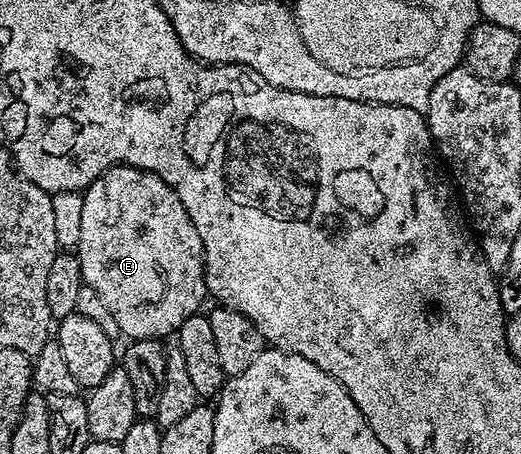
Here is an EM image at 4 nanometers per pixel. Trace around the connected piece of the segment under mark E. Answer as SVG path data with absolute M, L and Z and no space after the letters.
M112 166L83 191L83 206L81 219L81 235L79 244L76 247L76 255L79 263L82 264L82 274L85 285L94 289L105 303L105 307L113 313L114 320L118 323L118 328L123 337L130 340L163 339L164 336L173 335L179 328L183 320L188 319L192 314L199 313L204 298L208 293L205 288L205 268L204 249L202 248L201 237L198 230L194 228L193 221L190 220L189 213L183 207L181 200L173 189L169 188L159 176L154 173L147 173L142 169L133 166Z

